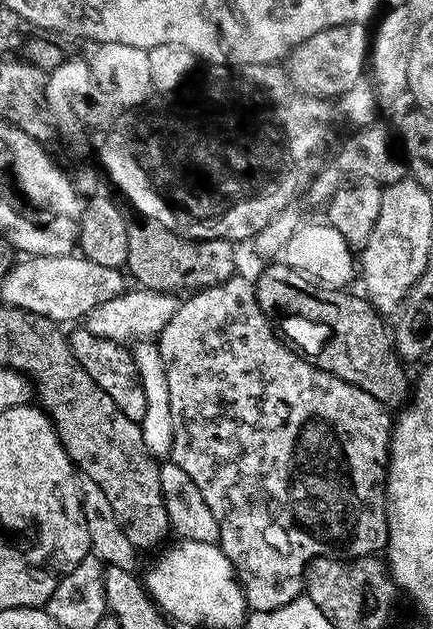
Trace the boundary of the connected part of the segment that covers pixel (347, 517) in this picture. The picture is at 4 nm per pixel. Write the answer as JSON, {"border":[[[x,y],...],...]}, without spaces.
{"border":[[[237,273],[232,278],[227,279],[225,283],[219,283],[213,287],[203,288],[195,293],[189,294],[188,299],[179,304],[174,313],[174,317],[170,317],[170,321],[166,321],[166,325],[161,329],[158,336],[158,346],[160,356],[166,365],[166,385],[170,389],[170,421],[174,421],[174,441],[172,442],[171,462],[176,463],[198,485],[198,490],[202,493],[203,500],[210,507],[210,511],[214,513],[214,518],[220,526],[220,539],[218,546],[224,550],[226,557],[232,563],[232,568],[236,570],[236,578],[239,579],[241,587],[244,588],[244,602],[252,611],[273,611],[282,605],[290,605],[290,601],[301,598],[302,592],[306,587],[305,575],[308,564],[314,559],[321,557],[347,557],[348,559],[358,559],[362,555],[376,555],[383,552],[388,546],[388,450],[392,444],[392,424],[393,416],[390,414],[389,408],[378,402],[370,395],[363,392],[362,389],[356,388],[354,384],[348,384],[339,377],[324,371],[320,365],[311,367],[309,360],[303,354],[297,353],[277,332],[274,330],[273,324],[269,318],[264,315],[262,309],[259,308],[256,300],[256,289],[251,278],[243,279],[243,274]]]}

